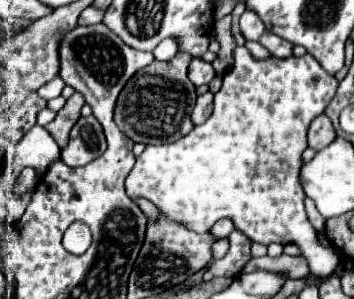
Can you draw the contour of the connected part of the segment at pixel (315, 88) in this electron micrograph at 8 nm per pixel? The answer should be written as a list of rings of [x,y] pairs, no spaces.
[[[236,47],[234,65],[224,75],[222,89],[214,95],[214,111],[210,119],[204,125],[194,127],[186,137],[174,143],[148,145],[126,177],[128,197],[150,199],[170,219],[180,221],[198,233],[212,229],[218,219],[230,217],[234,221],[234,227],[248,235],[254,243],[298,245],[302,255],[308,259],[310,271],[314,275],[330,275],[338,265],[338,259],[328,247],[322,247],[318,243],[316,229],[306,217],[304,189],[300,185],[300,159],[304,149],[308,147],[308,125],[312,123],[312,119],[324,113],[338,85],[334,75],[328,75],[310,53],[306,53],[304,57],[270,57],[264,61],[256,61],[244,47]]]

